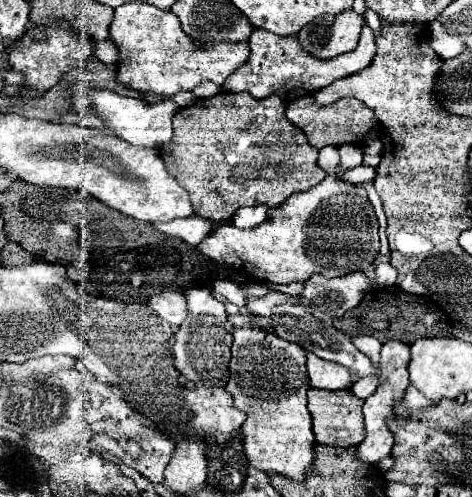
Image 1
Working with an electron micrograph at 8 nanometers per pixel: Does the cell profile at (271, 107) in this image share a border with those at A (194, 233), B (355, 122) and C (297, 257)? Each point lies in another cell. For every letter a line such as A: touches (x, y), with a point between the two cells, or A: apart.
A: touches (205, 218)
B: touches (300, 129)
C: touches (299, 191)

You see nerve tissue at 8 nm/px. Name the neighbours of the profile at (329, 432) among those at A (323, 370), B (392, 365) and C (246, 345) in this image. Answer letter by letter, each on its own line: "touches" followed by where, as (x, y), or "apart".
A: touches (328, 390)
B: touches (364, 424)
C: touches (310, 415)

